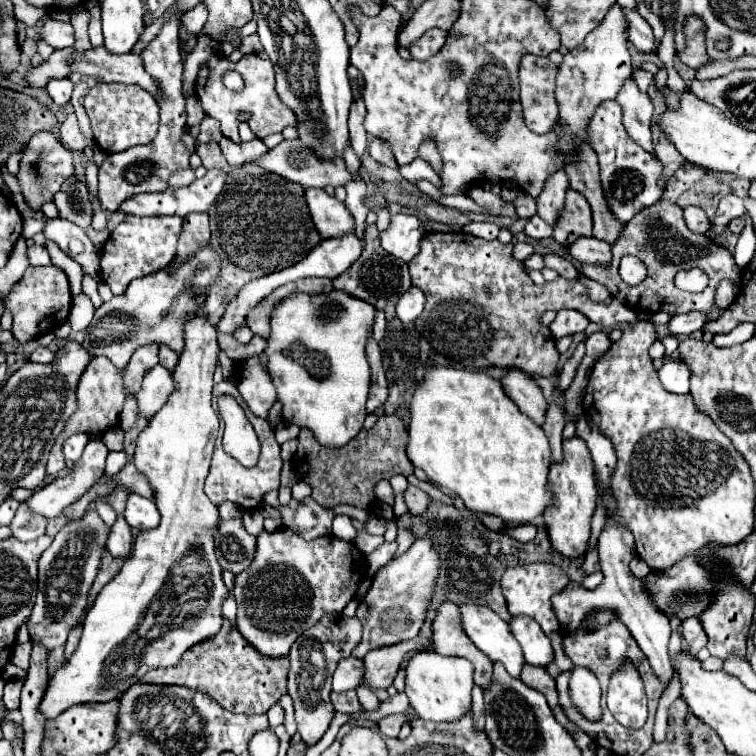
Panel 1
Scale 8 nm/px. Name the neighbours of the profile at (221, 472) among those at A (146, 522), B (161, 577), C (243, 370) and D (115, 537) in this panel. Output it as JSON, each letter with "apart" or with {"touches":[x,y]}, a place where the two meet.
{"A":"apart","B":{"touches":[209,467]},"C":{"touches":[246,402]},"D":"apart"}

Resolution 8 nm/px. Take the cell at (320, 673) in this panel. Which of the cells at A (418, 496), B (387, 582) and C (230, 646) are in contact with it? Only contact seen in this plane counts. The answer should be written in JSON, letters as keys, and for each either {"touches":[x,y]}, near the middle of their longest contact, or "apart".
{"A":"apart","B":{"touches":[361,635]},"C":{"touches":[287,673]}}

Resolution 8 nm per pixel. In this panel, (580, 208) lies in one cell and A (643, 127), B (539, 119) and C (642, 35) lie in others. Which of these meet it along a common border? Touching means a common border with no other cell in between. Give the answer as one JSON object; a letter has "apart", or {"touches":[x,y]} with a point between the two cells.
{"A":"apart","B":"apart","C":"apart"}

